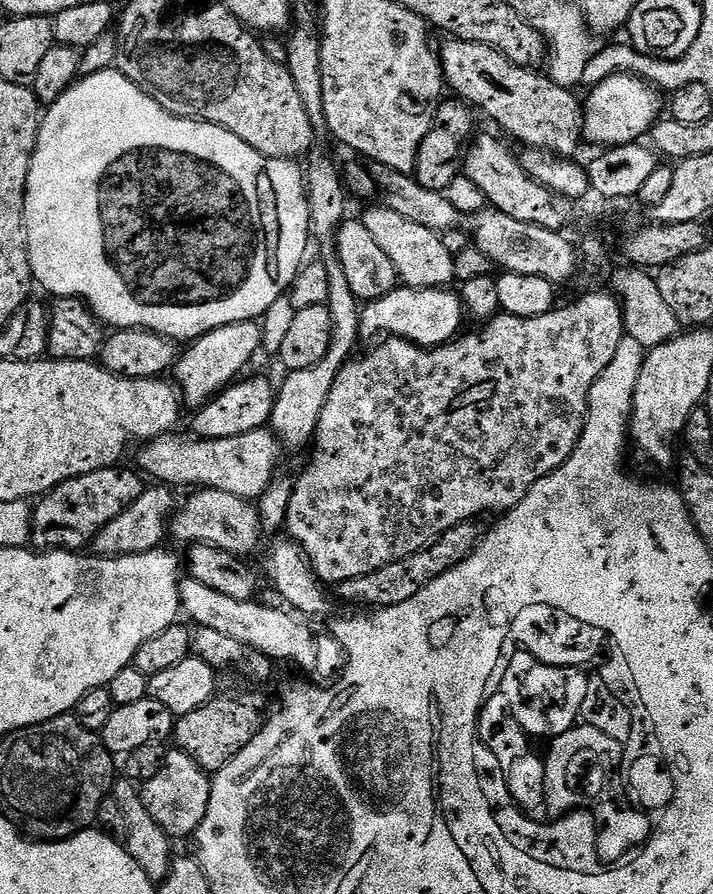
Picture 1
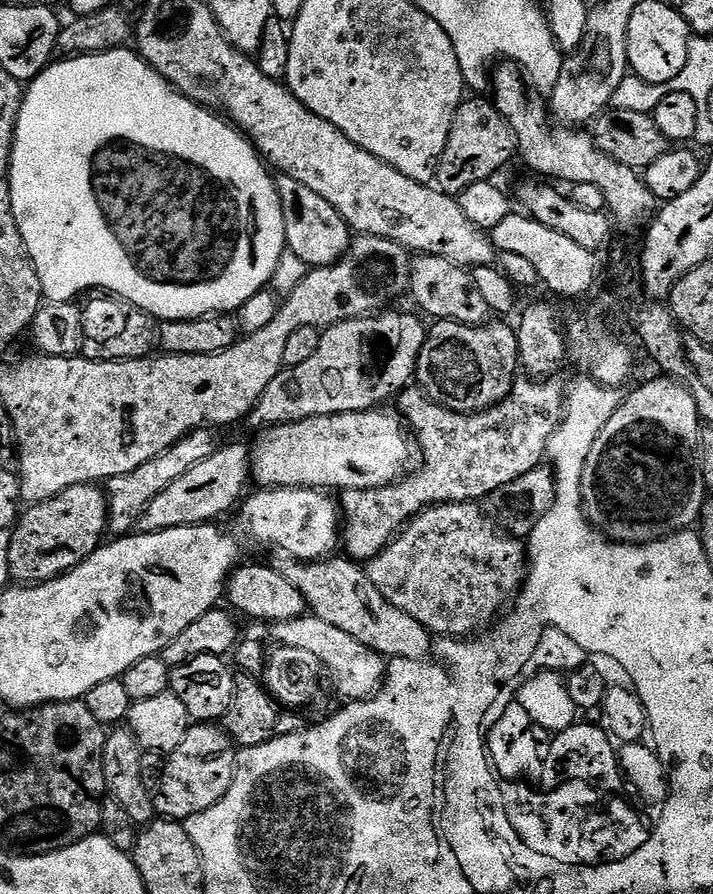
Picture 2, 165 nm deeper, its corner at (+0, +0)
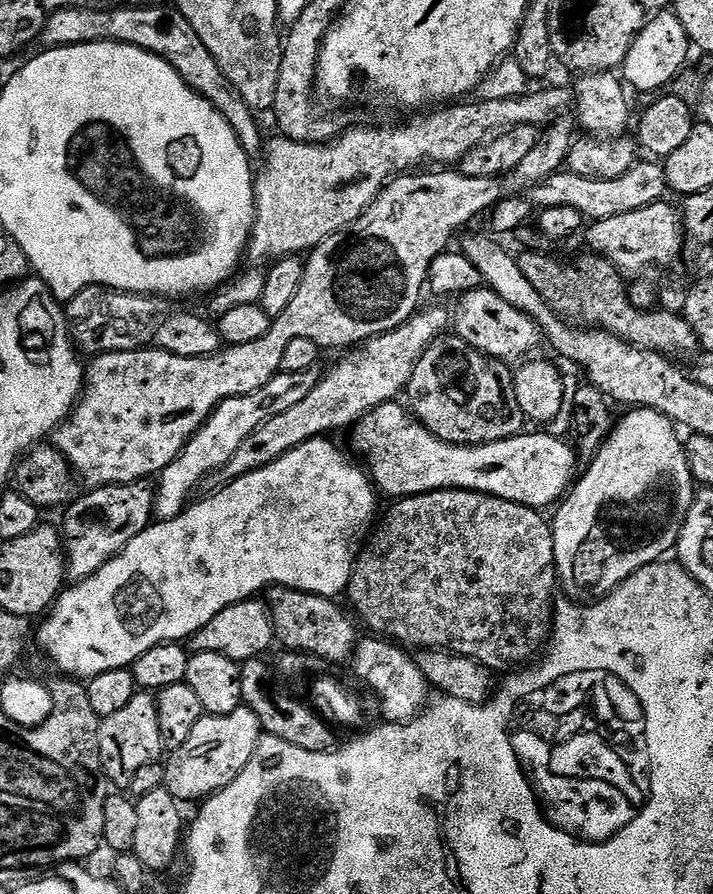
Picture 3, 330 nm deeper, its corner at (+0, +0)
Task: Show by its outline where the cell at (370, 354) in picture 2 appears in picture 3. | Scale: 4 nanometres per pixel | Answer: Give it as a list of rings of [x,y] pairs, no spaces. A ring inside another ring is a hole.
[[[313,370],[311,372],[277,372],[266,386],[254,390],[254,394],[242,394],[238,398],[226,398],[214,409],[206,418],[199,430],[186,442],[186,446],[166,466],[161,470],[158,479],[155,481],[156,489],[156,511],[154,513],[157,521],[169,520],[178,513],[183,512],[186,505],[193,499],[192,491],[207,478],[211,472],[219,473],[226,465],[232,461],[238,446],[258,430],[270,418],[278,414],[283,414],[286,410],[291,410],[314,390],[314,386],[319,382],[321,373]]]

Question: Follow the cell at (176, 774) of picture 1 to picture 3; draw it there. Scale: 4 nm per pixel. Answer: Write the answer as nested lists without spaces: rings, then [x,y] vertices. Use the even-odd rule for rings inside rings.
[[[241,707],[230,714],[221,716],[204,715],[194,726],[190,738],[182,742],[182,746],[171,749],[164,764],[164,787],[167,788],[177,802],[196,800],[203,802],[208,797],[221,792],[252,760],[260,746],[262,729],[254,710]]]

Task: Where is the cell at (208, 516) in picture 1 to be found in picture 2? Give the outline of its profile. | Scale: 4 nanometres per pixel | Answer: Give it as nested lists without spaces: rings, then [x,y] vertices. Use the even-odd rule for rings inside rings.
[[[284,558],[284,561],[279,561],[278,567],[280,573],[302,594],[311,615],[322,618],[322,622],[330,622],[330,626],[338,626],[338,630],[350,634],[350,638],[358,638],[362,646],[385,658],[422,660],[431,657],[434,637],[422,626],[422,622],[386,602],[357,561],[351,558],[336,559],[307,561]]]

